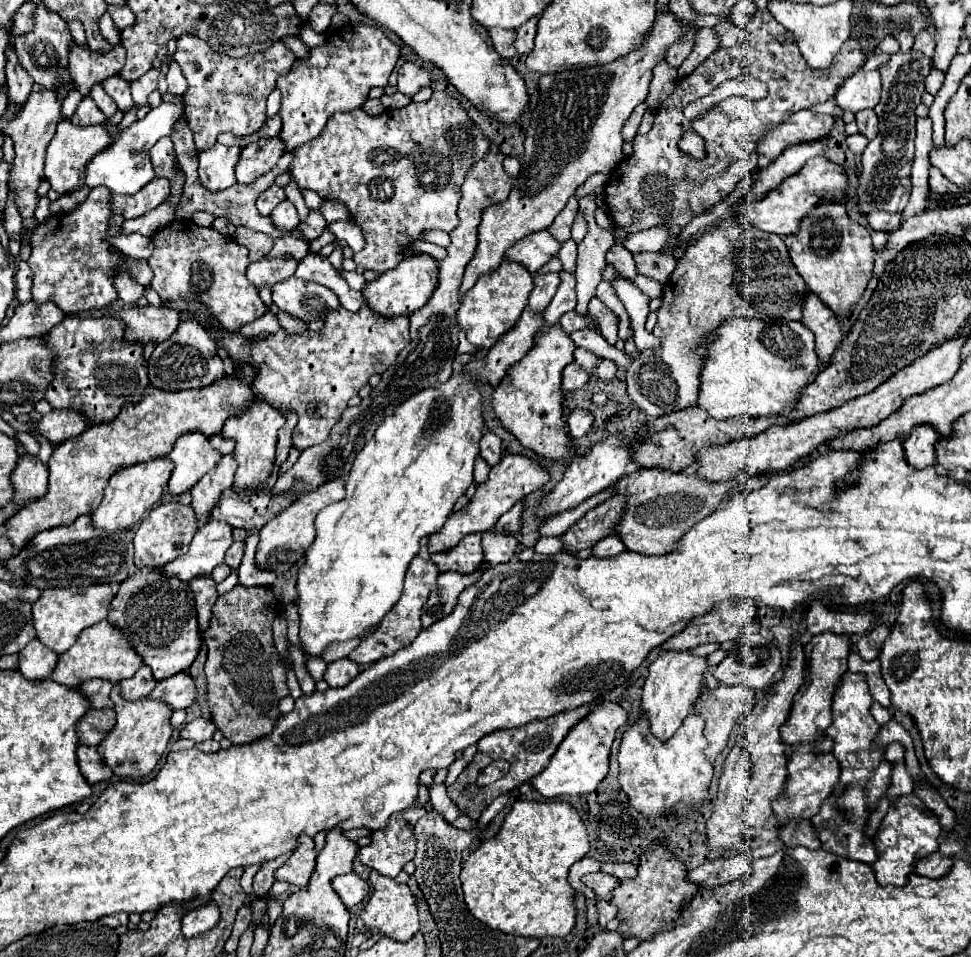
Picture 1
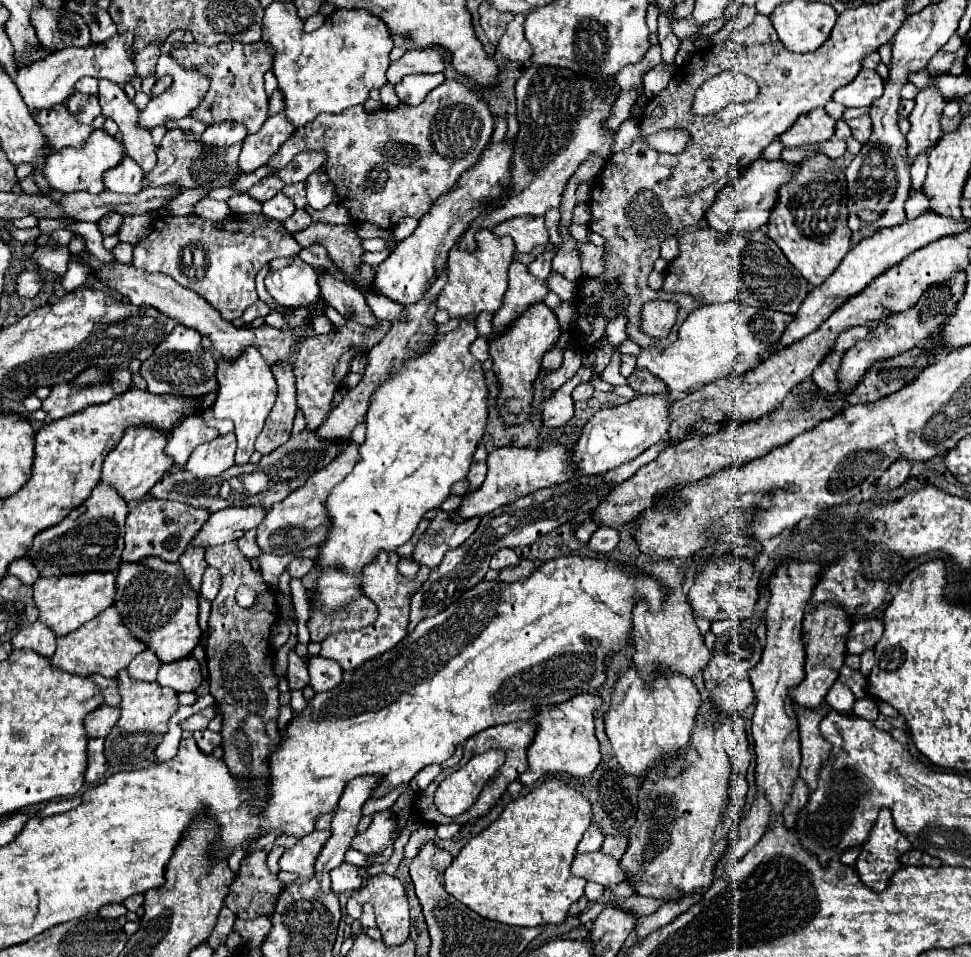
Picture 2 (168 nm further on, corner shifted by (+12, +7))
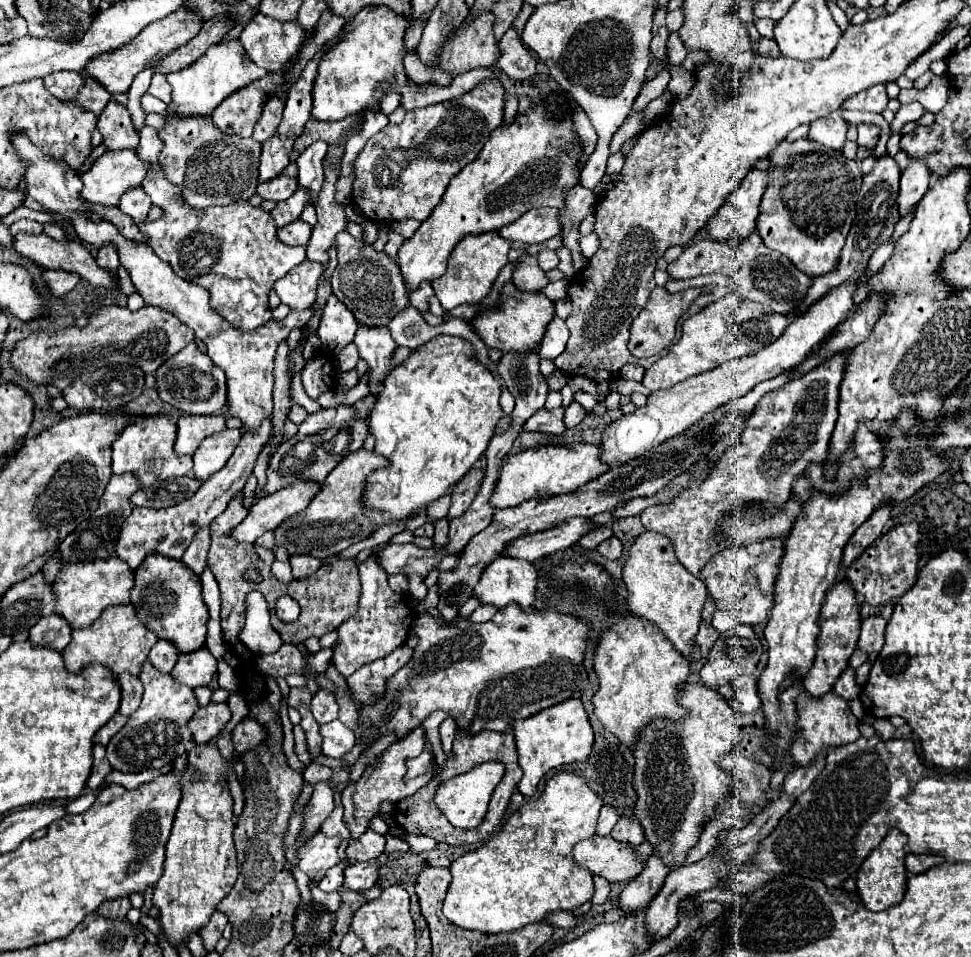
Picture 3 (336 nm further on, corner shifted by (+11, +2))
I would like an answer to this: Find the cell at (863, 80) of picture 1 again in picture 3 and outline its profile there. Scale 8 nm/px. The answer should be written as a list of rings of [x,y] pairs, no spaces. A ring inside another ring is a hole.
[[[883,84],[871,86],[841,104],[841,110],[869,110],[869,112],[883,112],[887,108],[889,96]]]

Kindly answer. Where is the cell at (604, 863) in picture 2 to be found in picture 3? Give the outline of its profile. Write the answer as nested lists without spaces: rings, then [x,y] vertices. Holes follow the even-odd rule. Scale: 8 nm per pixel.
[[[611,836],[589,838],[573,848],[573,860],[577,866],[589,870],[607,882],[629,882],[641,874],[643,864],[637,860],[635,852],[621,846]]]

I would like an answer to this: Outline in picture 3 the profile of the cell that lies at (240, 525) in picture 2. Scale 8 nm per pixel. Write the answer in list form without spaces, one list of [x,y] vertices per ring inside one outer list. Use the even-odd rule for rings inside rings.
[[[301,482],[301,486],[287,486],[275,494],[257,500],[245,520],[231,530],[237,542],[255,542],[265,532],[277,528],[285,518],[301,512],[309,500],[319,492],[317,482]]]

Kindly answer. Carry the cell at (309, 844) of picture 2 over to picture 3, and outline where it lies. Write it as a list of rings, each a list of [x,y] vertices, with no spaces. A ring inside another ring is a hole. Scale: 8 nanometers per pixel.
[[[321,832],[315,834],[297,850],[299,870],[303,870],[311,878],[311,882],[319,882],[325,876],[325,872],[339,862],[339,854],[337,854],[339,842],[341,840],[337,836],[329,838]]]

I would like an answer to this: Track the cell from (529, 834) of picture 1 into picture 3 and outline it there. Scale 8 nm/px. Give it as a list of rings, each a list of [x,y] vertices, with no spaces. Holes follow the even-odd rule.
[[[559,772],[547,780],[543,794],[535,802],[525,802],[523,812],[517,810],[505,826],[481,848],[463,854],[451,864],[453,880],[443,902],[443,914],[457,926],[467,930],[481,930],[487,934],[513,932],[529,924],[541,922],[555,910],[575,910],[593,896],[593,874],[573,864],[573,846],[581,840],[593,838],[601,798],[585,786],[585,780],[571,772]]]

